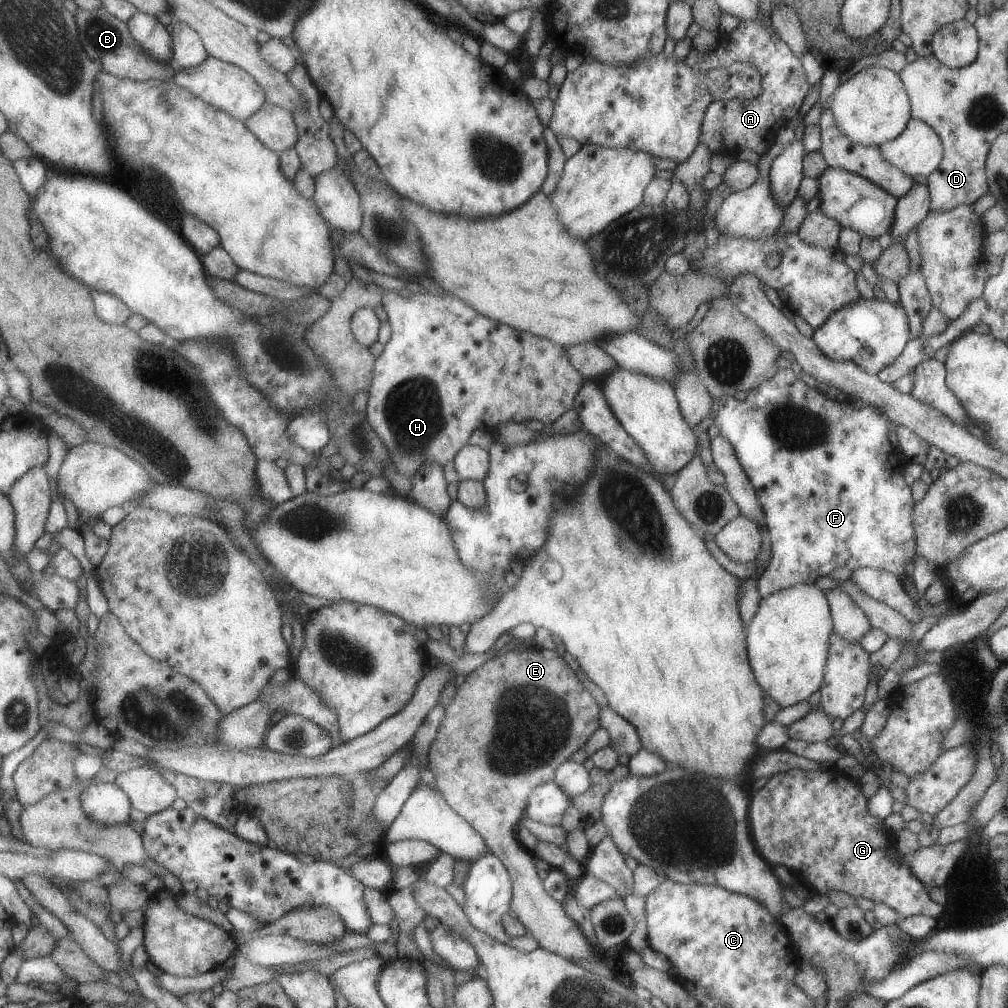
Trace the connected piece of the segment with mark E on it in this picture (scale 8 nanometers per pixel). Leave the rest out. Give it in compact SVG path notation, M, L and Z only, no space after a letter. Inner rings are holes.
M530 646L529 649L520 647L518 650L514 649L506 652L497 651L493 654L495 655L494 658L492 656L492 659L490 658L490 660L483 663L481 667L478 667L468 676L467 681L459 688L459 693L455 701L450 704L450 706L447 706L446 720L440 729L439 739L434 743L431 750L430 768L436 773L438 787L444 793L444 796L446 796L448 802L450 802L462 816L465 816L474 825L474 828L484 836L491 852L498 855L498 858L509 872L513 886L510 912L516 915L516 918L525 926L529 938L534 938L538 941L539 946L544 950L562 955L564 958L601 962L601 958L603 958L602 950L599 951L593 948L588 942L588 939L584 936L583 930L579 927L579 924L566 914L562 904L554 900L548 892L545 892L543 880L540 879L538 870L534 865L537 859L536 855L524 847L518 837L521 818L526 815L530 794L532 794L537 786L554 781L555 774L561 764L567 761L573 752L583 748L590 736L592 736L592 733L601 726L601 706L598 705L598 702L592 697L588 689L582 685L582 682L578 680L575 670L570 668L570 665L564 661L564 657L557 653L556 650L544 649L540 646Z

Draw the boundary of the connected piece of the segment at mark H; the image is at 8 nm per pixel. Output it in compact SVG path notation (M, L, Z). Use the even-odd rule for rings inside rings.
M414 288L414 296L406 298L397 290L385 290L384 310L388 314L388 320L392 324L393 335L390 342L386 345L384 354L379 357L375 373L375 383L370 390L369 409L367 416L372 423L373 429L378 436L386 443L390 450L391 462L396 465L398 473L406 475L410 480L414 480L429 463L438 463L445 466L457 460L460 451L472 440L474 432L478 428L485 428L488 432L496 430L500 422L506 422L513 418L514 421L540 420L545 426L551 425L558 420L564 412L574 406L576 393L580 390L585 378L574 368L570 362L564 346L550 340L542 338L531 332L515 329L512 325L498 322L498 319L490 318L481 311L470 306L465 300L448 293L446 296L438 296L421 289Z

